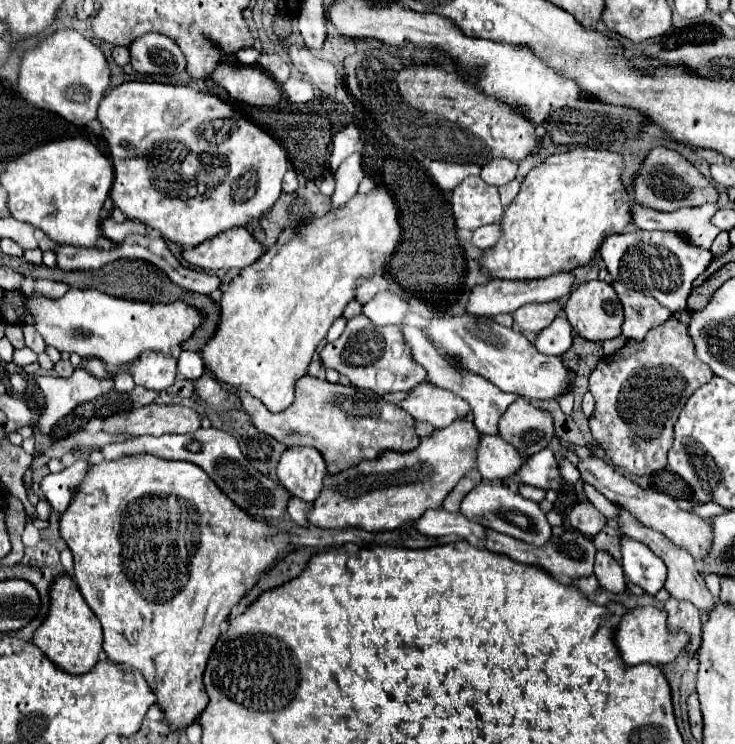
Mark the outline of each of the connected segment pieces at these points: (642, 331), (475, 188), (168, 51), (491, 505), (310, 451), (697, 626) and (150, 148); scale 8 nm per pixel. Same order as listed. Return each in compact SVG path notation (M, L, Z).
M612 283L616 289L622 307L624 307L624 325L622 325L622 335L628 339L642 339L652 327L662 325L672 313L664 305L660 305L654 297L648 297L644 293L626 289L622 283Z
M466 177L450 199L455 224L460 229L478 229L488 223L500 223L502 205L498 189L486 185L480 177Z
M148 33L130 45L132 67L148 75L178 75L186 69L186 59L180 47L166 35Z
M476 485L464 497L460 513L472 521L478 521L480 525L492 527L500 533L506 533L510 537L516 537L516 539L530 543L530 545L536 545L536 547L546 545L552 537L552 527L546 519L546 513L540 509L540 505L522 497L520 493L510 491L508 487L502 487L502 485Z
M288 447L278 463L280 483L304 501L314 501L322 491L326 463L314 447Z
M668 599L664 603L664 611L668 613L668 629L670 631L684 631L688 633L690 641L684 649L684 653L688 655L696 655L698 645L700 645L700 633L702 633L702 621L698 615L698 609L692 607L688 601L676 601L676 599Z
M128 81L122 83L118 87L114 87L112 91L108 91L98 107L98 121L102 123L102 135L108 141L108 149L110 149L110 157L114 163L114 183L110 189L110 197L114 201L114 205L128 217L134 221L144 223L146 227L152 227L156 231L160 231L160 235L166 241L178 243L180 247L196 247L202 241L206 241L208 237L214 237L226 229L234 229L234 227L244 227L248 225L250 219L260 219L280 197L280 185L282 185L282 177L288 169L288 153L286 149L262 127L258 127L256 123L252 123L250 119L246 119L240 111L234 109L232 103L226 103L222 99L218 99L216 95L208 95L202 91L196 91L192 87L180 87L180 85L164 85L164 83L146 83L146 81Z

